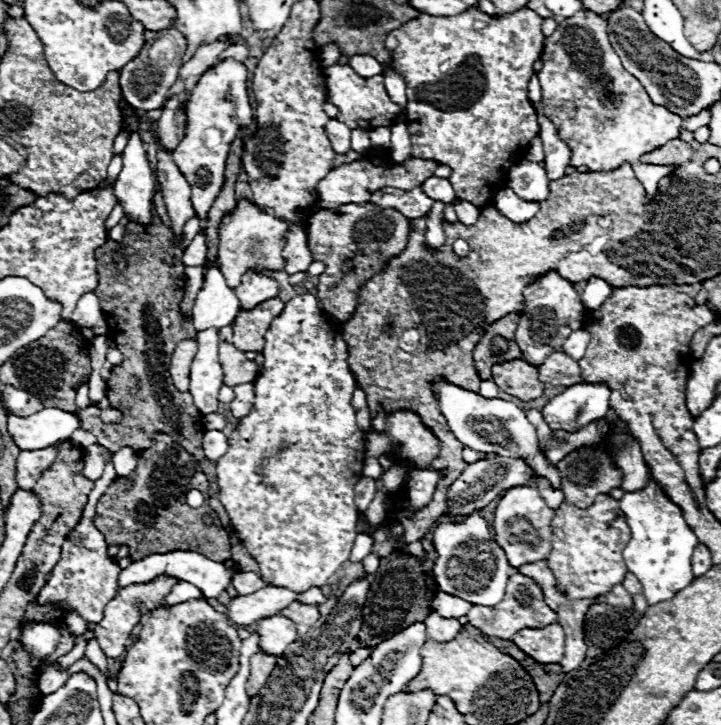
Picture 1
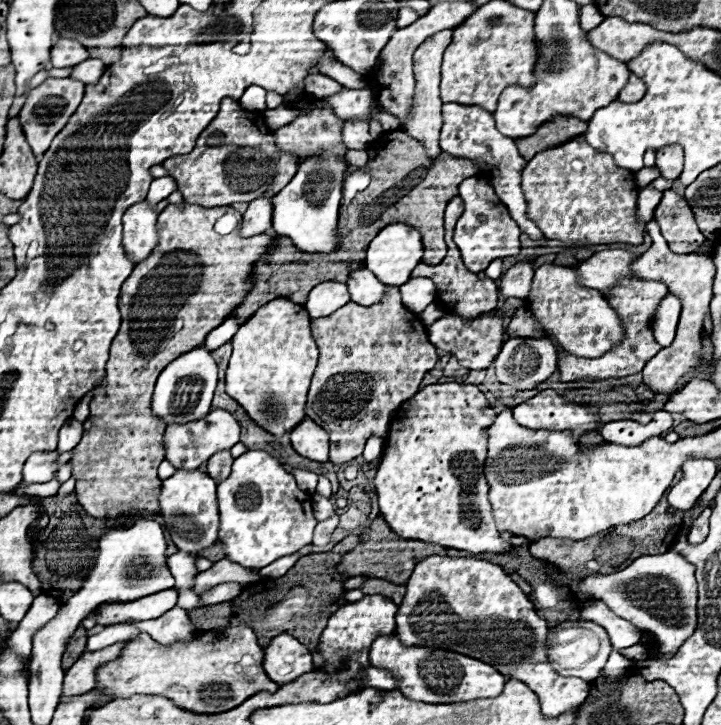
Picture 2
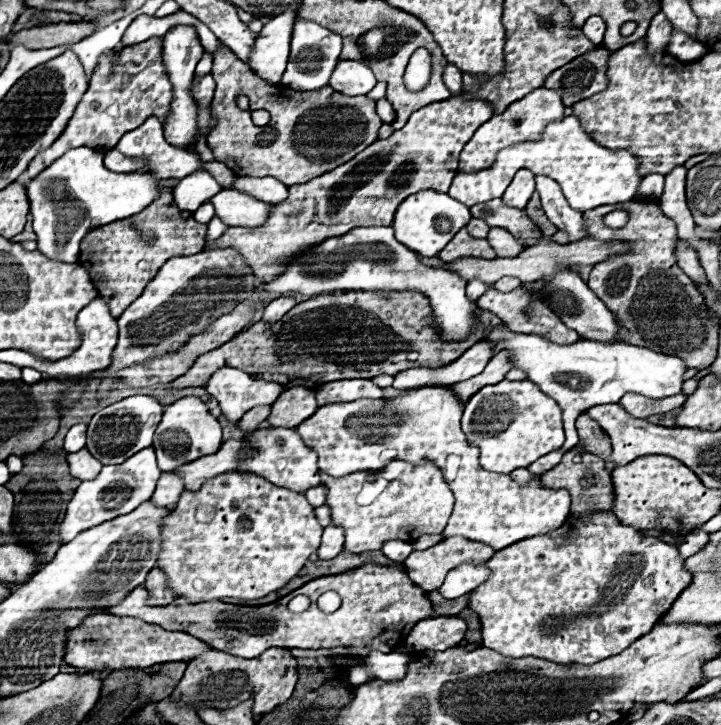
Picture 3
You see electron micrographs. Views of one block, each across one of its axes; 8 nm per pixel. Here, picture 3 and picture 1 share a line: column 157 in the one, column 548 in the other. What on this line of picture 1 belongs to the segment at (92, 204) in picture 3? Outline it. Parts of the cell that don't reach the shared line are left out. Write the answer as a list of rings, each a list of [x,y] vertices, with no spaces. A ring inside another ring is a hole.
[[[522,160],[508,172],[508,186],[530,202],[544,202],[550,196],[550,180],[542,164]]]

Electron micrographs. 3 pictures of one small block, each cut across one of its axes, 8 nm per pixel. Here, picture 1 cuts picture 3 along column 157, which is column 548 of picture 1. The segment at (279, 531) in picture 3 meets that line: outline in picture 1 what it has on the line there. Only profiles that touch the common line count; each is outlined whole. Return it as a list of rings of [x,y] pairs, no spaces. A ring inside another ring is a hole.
[[[600,494],[596,502],[582,510],[574,504],[564,502],[552,520],[554,548],[548,558],[548,568],[554,572],[558,582],[568,590],[570,598],[596,598],[606,596],[612,586],[620,584],[628,572],[622,550],[630,540],[630,528],[626,516],[618,508],[618,500]]]

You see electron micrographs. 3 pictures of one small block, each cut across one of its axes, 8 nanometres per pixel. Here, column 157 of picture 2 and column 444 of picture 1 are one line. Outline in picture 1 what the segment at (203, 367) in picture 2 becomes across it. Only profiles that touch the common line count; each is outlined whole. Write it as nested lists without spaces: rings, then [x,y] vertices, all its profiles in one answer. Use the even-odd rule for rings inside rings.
[[[444,380],[438,382],[434,386],[434,390],[440,398],[440,410],[446,416],[450,430],[464,446],[468,446],[476,452],[482,452],[482,454],[496,454],[496,456],[506,456],[506,458],[522,456],[522,460],[526,460],[526,464],[530,464],[530,468],[534,468],[532,480],[546,478],[554,490],[560,490],[560,478],[558,478],[556,464],[554,466],[548,464],[548,460],[540,448],[536,428],[528,422],[526,414],[516,404],[500,400],[500,398],[486,400],[480,394],[466,392],[460,386],[448,384]]]

